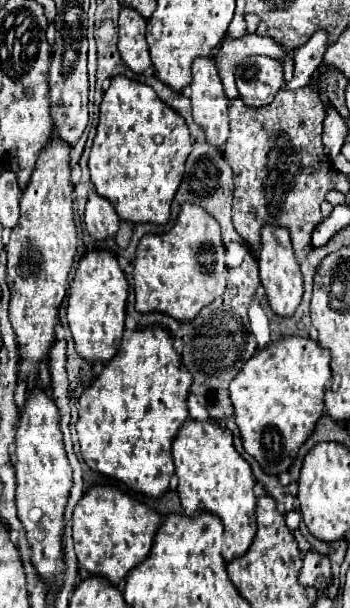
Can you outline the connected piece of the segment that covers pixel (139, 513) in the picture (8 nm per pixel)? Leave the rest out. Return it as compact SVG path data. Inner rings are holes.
M112 486L90 488L72 514L72 538L78 562L90 574L98 574L112 584L118 584L150 552L160 520L160 514L150 510L144 502L134 500Z

